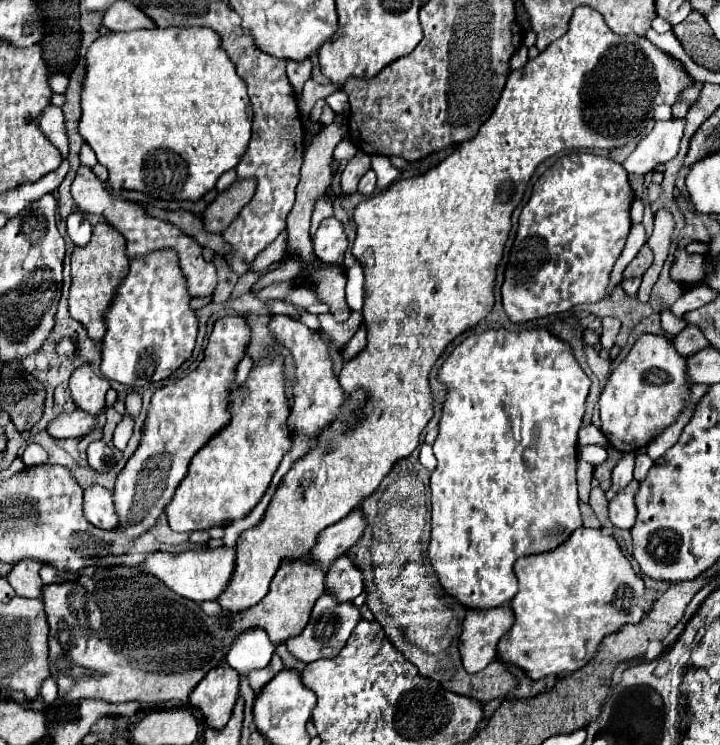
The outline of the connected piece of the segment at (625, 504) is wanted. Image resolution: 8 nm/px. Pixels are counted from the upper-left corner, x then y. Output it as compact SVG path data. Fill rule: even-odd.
M633 480L627 488L619 490L615 494L615 498L609 502L609 520L617 526L617 528L633 528L635 524L635 516L637 516L637 510L635 510L635 492L639 488L639 482Z

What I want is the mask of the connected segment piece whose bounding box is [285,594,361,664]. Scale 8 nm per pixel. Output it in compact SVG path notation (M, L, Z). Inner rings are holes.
M323 594L315 606L313 606L313 612L311 612L311 618L307 622L307 626L303 628L303 632L295 638L289 638L285 644L287 644L287 650L301 662L309 664L313 660L319 660L319 658L333 658L341 652L341 648L345 646L347 638L351 636L353 628L357 626L357 622L361 620L359 616L359 610L349 602L349 604L337 604L333 600L333 596L329 594Z

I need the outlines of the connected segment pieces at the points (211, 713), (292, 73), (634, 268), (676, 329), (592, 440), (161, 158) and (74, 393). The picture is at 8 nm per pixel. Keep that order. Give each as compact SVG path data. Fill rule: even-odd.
M227 662L207 672L189 696L189 704L197 708L211 728L223 728L233 712L239 690L239 674Z
M287 60L287 78L291 82L291 86L295 88L295 92L299 94L303 84L311 78L311 60L303 60L303 64L295 64L293 60Z
M645 244L645 246L639 250L639 254L635 256L635 260L625 268L623 276L625 276L625 278L643 276L643 274L645 274L645 270L651 266L651 262L653 262L653 254L651 254L651 248Z
M661 308L661 326L663 326L663 332L669 334L669 336L675 336L679 334L687 322L683 318L677 318L673 312L669 312L667 308Z
M583 424L579 430L579 444L581 446L585 446L585 444L607 444L607 438L597 426Z
M153 28L153 30L133 30L127 34L109 32L97 38L87 52L87 72L85 72L83 92L81 92L81 110L83 110L83 116L79 122L79 134L93 148L99 164L103 164L109 170L109 180L107 180L109 186L113 190L137 190L161 200L193 200L195 202L203 198L209 190L215 188L215 182L219 180L223 172L237 166L237 162L241 160L251 140L253 108L249 102L247 86L237 76L235 64L229 60L227 52L221 48L221 36L209 28L163 28L163 30Z
M85 364L79 366L69 382L71 398L79 410L89 412L91 416L99 416L105 408L105 394L109 390L109 380L101 374L95 374L95 368Z

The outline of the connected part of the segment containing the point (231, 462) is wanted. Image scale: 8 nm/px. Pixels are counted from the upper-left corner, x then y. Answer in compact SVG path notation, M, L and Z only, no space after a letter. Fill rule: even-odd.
M265 352L251 368L245 386L231 392L231 424L193 456L187 476L165 508L169 526L175 532L209 530L213 526L229 524L231 520L247 516L263 498L263 492L269 488L273 474L279 468L279 460L291 450L291 436L287 430L289 402L281 368L283 358Z

